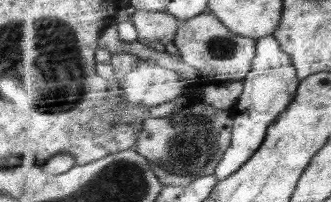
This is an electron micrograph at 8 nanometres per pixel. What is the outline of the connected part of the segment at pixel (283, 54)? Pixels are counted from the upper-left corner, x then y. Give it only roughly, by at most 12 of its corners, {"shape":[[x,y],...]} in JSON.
{"shape":[[270,35],[234,108],[220,181],[261,149],[295,101],[301,78]]}

